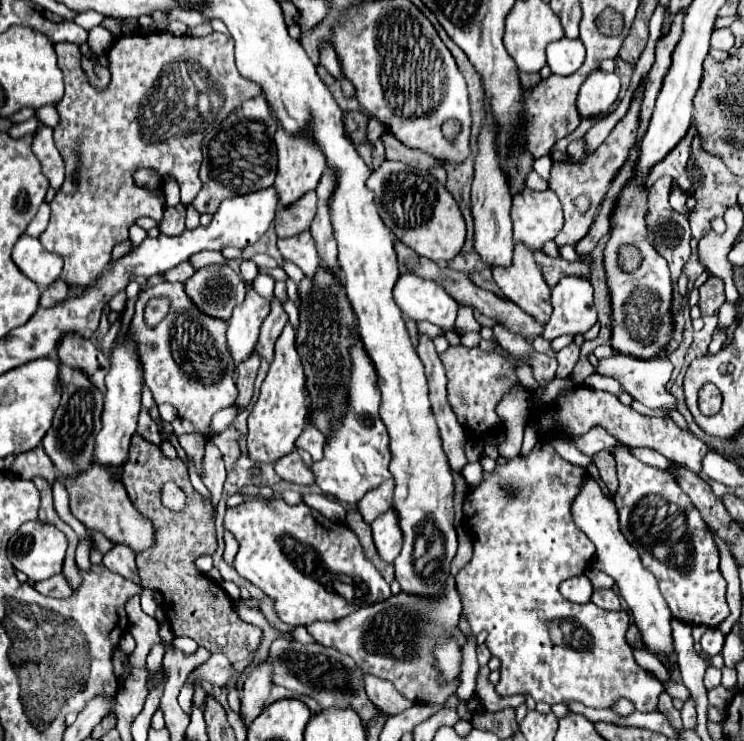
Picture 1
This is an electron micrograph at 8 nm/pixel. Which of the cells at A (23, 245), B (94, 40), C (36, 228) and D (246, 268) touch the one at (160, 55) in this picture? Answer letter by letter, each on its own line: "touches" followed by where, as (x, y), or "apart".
A: touches (53, 253)
B: touches (111, 46)
C: touches (48, 220)
D: apart

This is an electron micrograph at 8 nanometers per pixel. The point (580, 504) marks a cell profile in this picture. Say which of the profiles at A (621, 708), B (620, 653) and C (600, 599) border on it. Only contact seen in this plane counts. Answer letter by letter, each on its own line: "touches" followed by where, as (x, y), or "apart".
A: apart
B: touches (577, 525)
C: touches (618, 593)

